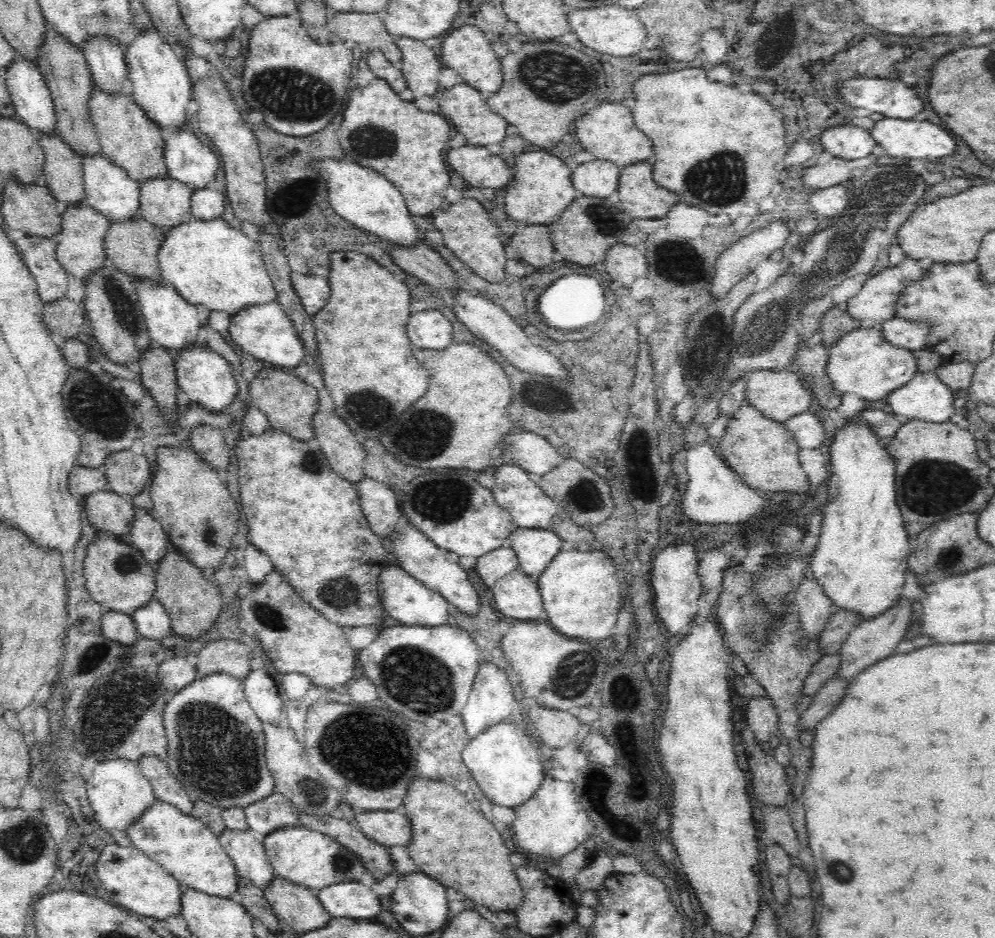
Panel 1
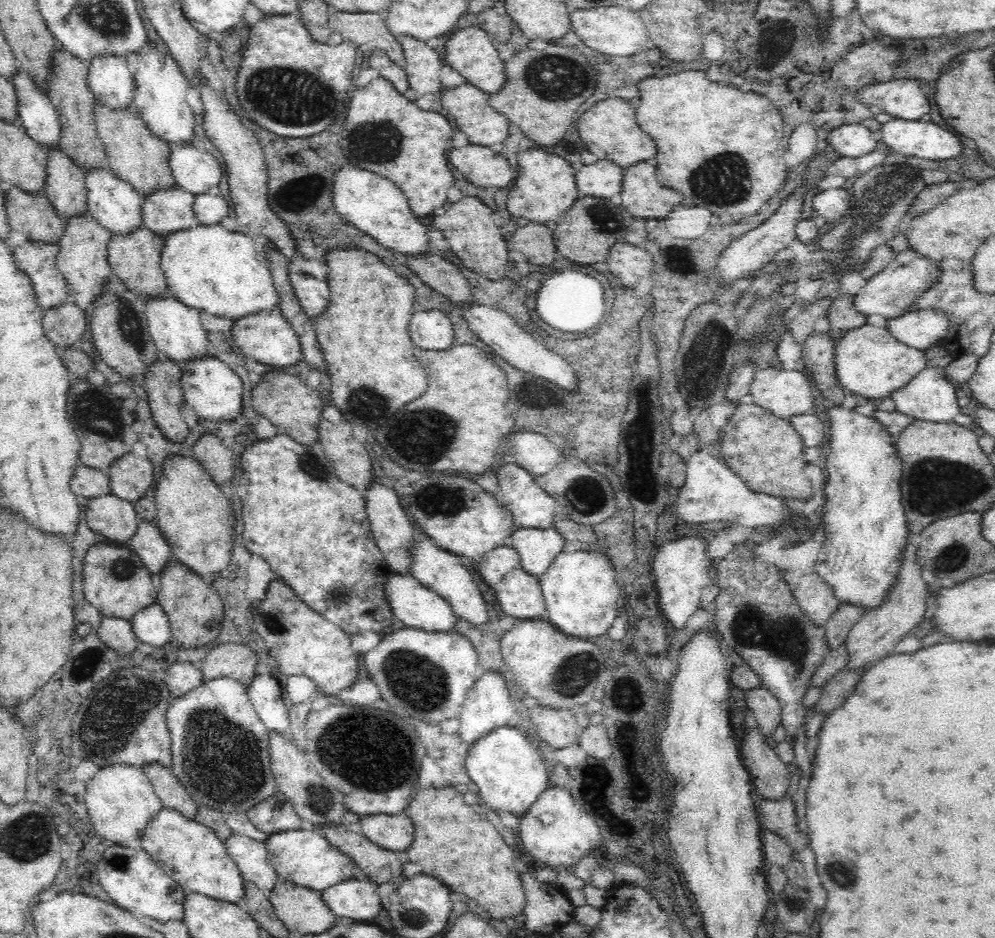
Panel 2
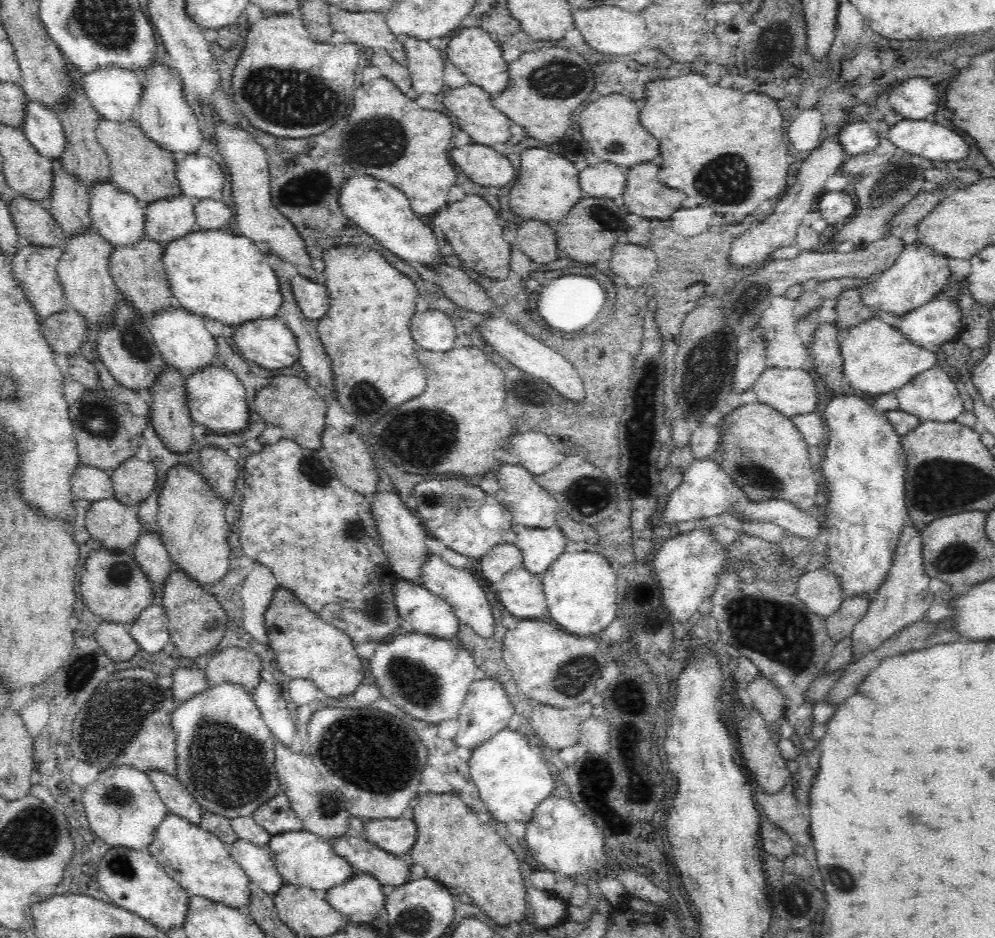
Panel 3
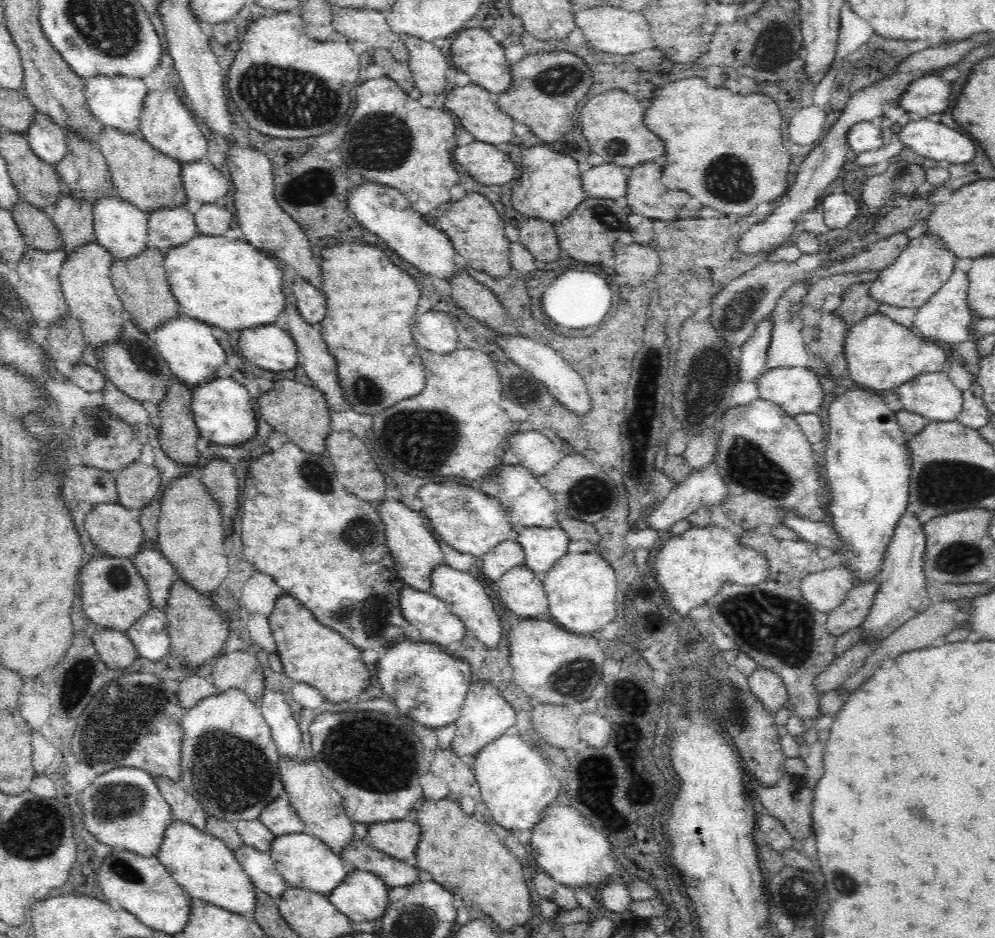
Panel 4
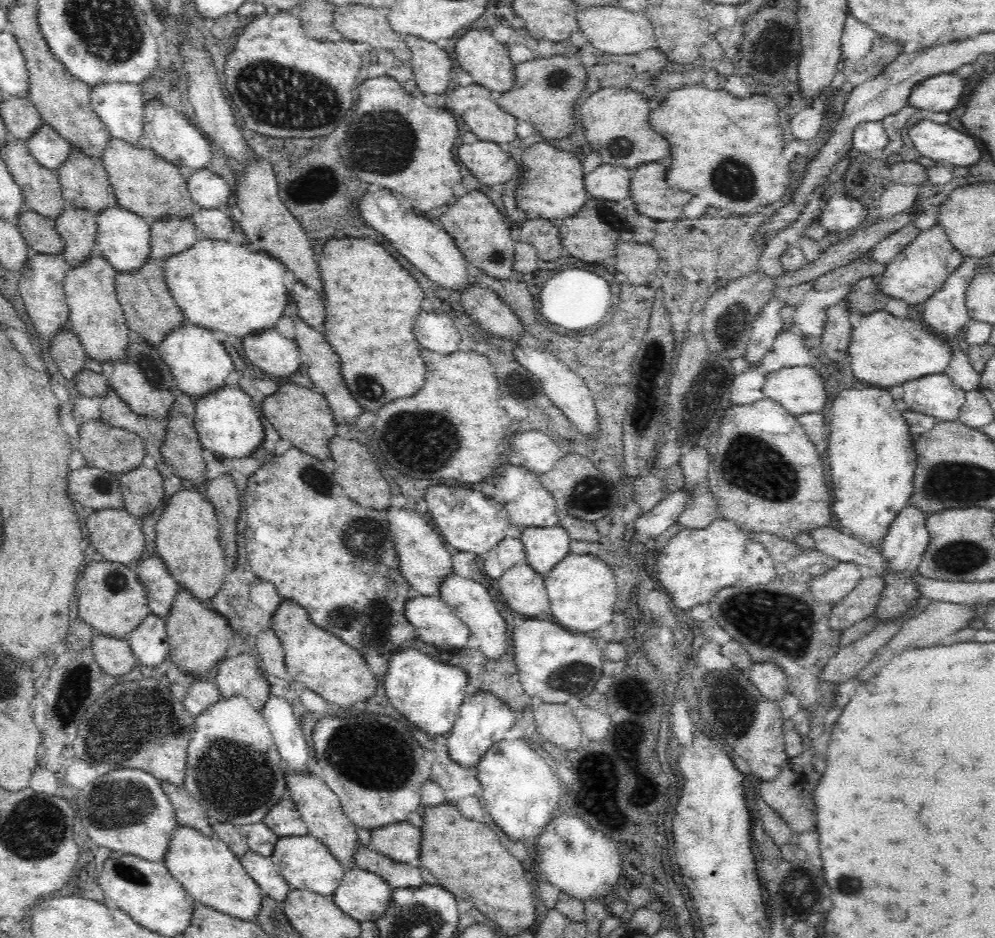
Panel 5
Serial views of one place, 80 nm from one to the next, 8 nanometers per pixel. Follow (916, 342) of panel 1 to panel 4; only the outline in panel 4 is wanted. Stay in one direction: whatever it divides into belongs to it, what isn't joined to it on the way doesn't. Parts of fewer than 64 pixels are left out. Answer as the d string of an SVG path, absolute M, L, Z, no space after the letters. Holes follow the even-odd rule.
M955 270L942 286L940 292L936 292L927 304L924 304L915 316L913 325L910 328L915 334L926 341L947 345L954 342L966 342L969 336L969 325L971 324L971 310L967 302L968 296L968 273L962 270Z

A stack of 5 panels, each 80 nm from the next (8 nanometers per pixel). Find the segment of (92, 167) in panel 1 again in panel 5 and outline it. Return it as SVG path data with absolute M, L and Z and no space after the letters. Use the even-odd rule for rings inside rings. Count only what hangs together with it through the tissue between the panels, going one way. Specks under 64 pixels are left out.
M108 206L96 213L96 249L120 272L136 270L151 254L150 220L120 206Z

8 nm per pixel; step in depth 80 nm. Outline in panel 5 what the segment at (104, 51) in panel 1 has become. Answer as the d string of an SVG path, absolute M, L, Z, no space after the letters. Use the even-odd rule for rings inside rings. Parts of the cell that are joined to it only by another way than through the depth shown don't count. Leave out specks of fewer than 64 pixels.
M100 82L92 84L90 106L107 126L111 136L121 138L130 144L143 145L144 127L143 106L145 105L144 87L142 82Z

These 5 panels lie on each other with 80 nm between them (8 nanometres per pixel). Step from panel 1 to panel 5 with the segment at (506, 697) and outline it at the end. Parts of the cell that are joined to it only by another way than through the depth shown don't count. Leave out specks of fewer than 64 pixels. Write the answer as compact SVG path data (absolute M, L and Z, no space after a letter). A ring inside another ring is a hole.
M476 690L468 693L462 703L458 718L456 719L447 747L450 758L460 766L475 767L484 752L494 744L506 738L506 732L515 724L514 711L490 690Z

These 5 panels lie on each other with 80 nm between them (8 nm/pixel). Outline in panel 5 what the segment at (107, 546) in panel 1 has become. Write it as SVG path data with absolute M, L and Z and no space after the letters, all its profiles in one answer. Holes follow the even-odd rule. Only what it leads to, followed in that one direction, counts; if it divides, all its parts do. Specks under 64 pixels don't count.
M106 559L87 563L82 567L79 584L79 615L83 622L93 628L95 635L107 634L127 638L151 612L146 589L132 564L121 564Z

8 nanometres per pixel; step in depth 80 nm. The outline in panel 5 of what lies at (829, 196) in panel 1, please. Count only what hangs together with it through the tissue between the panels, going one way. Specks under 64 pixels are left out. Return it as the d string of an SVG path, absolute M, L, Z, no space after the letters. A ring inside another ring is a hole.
M848 196L831 197L821 212L821 222L828 231L846 232L857 228L868 211L860 201Z

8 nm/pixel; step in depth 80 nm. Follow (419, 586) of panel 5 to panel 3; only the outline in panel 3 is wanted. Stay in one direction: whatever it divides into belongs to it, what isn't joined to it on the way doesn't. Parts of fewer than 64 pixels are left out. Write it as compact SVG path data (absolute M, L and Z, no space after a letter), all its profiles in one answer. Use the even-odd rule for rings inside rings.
M376 491L371 493L369 499L370 512L378 533L378 545L388 557L390 570L400 579L420 583L420 566L424 564L428 554L428 546L424 542L430 534L422 526L420 518L402 503L398 494Z

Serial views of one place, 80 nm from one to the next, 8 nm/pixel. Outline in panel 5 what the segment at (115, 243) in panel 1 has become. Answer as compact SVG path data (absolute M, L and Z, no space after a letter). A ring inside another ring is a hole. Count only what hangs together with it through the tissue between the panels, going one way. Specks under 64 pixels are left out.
M150 254L140 268L130 270L130 272L118 270L114 276L115 290L123 307L125 322L130 333L156 347L169 333L179 328L186 320L185 314L182 313L180 306L167 287L162 264L164 264L164 260L154 258Z

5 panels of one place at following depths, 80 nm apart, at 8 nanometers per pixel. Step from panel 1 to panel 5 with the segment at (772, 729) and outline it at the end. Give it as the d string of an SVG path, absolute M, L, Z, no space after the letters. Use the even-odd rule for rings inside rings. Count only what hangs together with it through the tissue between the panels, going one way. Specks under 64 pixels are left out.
M772 662L754 663L747 672L756 689L770 702L778 703L789 692L786 673Z

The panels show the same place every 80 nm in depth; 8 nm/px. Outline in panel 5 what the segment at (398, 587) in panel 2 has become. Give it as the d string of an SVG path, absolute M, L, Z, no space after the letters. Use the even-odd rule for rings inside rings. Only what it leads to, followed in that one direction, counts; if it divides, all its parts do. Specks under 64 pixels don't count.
M418 595L406 599L404 614L417 630L419 638L438 649L459 651L473 638L463 620L438 597Z

